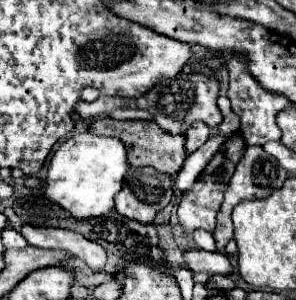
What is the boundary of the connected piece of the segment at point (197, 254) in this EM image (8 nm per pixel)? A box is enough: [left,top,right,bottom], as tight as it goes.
[184,250,230,276]

